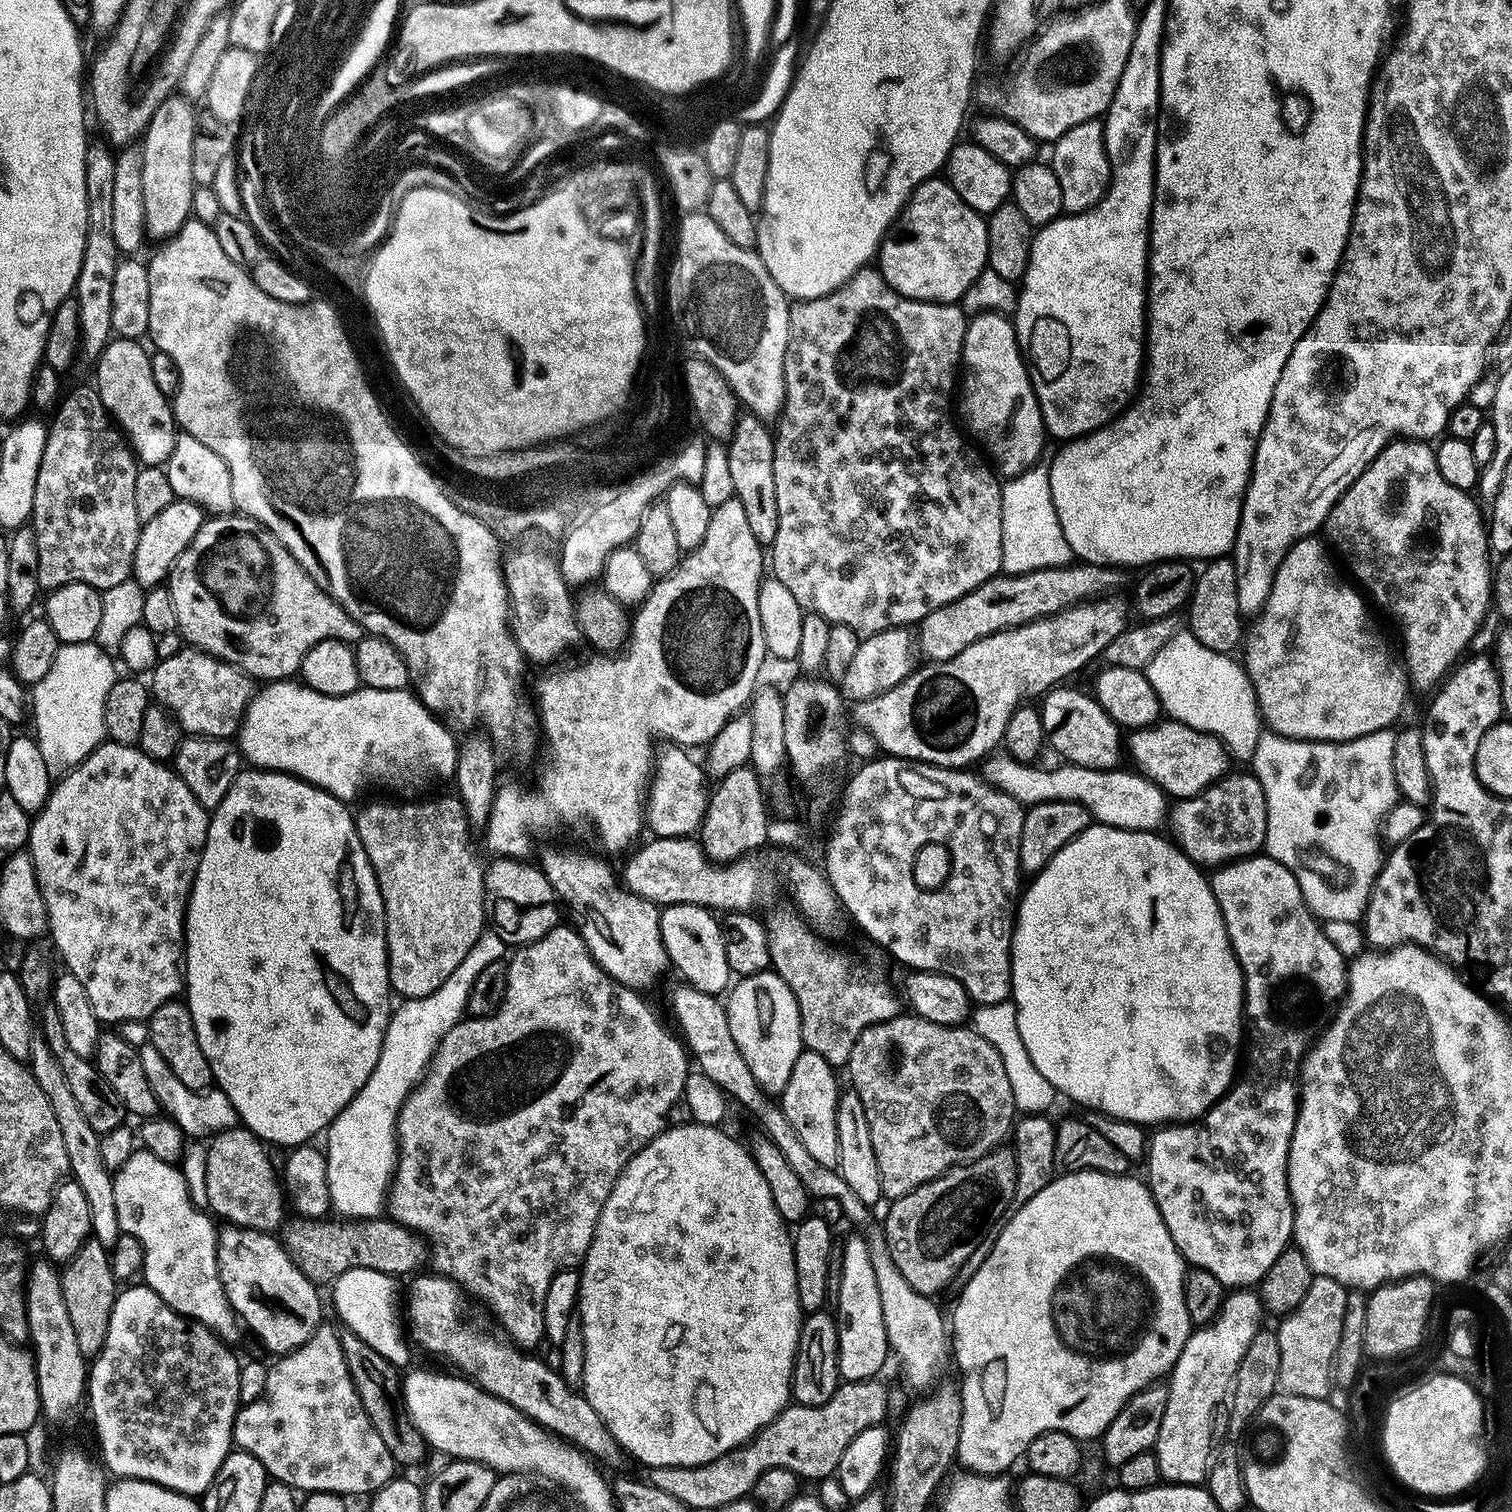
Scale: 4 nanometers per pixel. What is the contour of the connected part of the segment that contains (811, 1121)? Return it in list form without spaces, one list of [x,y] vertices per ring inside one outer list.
[[[804,1050],[794,1062],[790,1080],[779,1097],[778,1103],[783,1108],[790,1126],[798,1130],[798,1138],[806,1145],[806,1150],[822,1166],[836,1168],[838,1162],[838,1126],[836,1125],[836,1102],[840,1099],[841,1089],[836,1088],[837,1069],[822,1058],[822,1054]]]

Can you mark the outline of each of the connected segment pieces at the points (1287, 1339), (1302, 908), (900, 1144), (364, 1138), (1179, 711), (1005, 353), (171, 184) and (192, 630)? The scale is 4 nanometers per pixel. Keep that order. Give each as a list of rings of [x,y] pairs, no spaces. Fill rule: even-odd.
[[[1313,1275],[1310,1288],[1302,1302],[1299,1302],[1295,1310],[1279,1321],[1280,1328],[1275,1329],[1278,1350],[1282,1354],[1279,1387],[1287,1395],[1322,1400],[1329,1395],[1327,1392],[1334,1388],[1336,1351],[1338,1350],[1338,1338],[1342,1338],[1342,1318],[1346,1318],[1348,1293],[1349,1289],[1343,1284],[1334,1282],[1334,1278]]]
[[[1257,854],[1248,856],[1245,860],[1237,860],[1234,864],[1225,864],[1211,873],[1210,883],[1212,893],[1216,895],[1232,949],[1238,958],[1240,969],[1244,972],[1246,1059],[1243,1061],[1242,1075],[1239,1079],[1224,1093],[1224,1097],[1216,1101],[1199,1120],[1173,1122],[1167,1126],[1157,1127],[1153,1131],[1156,1132],[1153,1136],[1151,1133],[1146,1144],[1146,1161],[1148,1160],[1146,1183],[1162,1214],[1162,1222],[1166,1222],[1166,1230],[1170,1230],[1170,1238],[1174,1238],[1174,1246],[1178,1246],[1185,1261],[1192,1268],[1201,1268],[1214,1274],[1214,1278],[1218,1278],[1218,1282],[1224,1285],[1225,1289],[1251,1289],[1253,1286],[1259,1285],[1263,1276],[1270,1270],[1270,1266],[1277,1261],[1278,1256],[1293,1243],[1292,1227],[1296,1211],[1292,1208],[1292,1199],[1288,1189],[1288,1155],[1294,1134],[1296,1110],[1300,1103],[1300,1065],[1304,1057],[1307,1056],[1309,1048],[1317,1039],[1318,1033],[1325,1027],[1330,1013],[1339,1005],[1344,995],[1344,989],[1348,987],[1348,970],[1346,958],[1342,954],[1338,954],[1338,950],[1334,950],[1330,938],[1326,938],[1321,921],[1313,916],[1312,911],[1306,906],[1304,895],[1294,874],[1286,866],[1282,866],[1282,862],[1278,862],[1273,856]]]
[[[915,1014],[895,1016],[886,1022],[862,1030],[862,1034],[854,1042],[854,1050],[848,1059],[846,1071],[848,1071],[849,1078],[852,1079],[851,1091],[856,1092],[858,1098],[862,1098],[862,1107],[866,1109],[866,1122],[870,1125],[870,1142],[874,1142],[874,1158],[878,1158],[878,1178],[882,1178],[882,1197],[889,1201],[910,1194],[910,1190],[938,1178],[954,1166],[974,1162],[986,1153],[1001,1147],[1009,1139],[1014,1121],[1018,1116],[1013,1091],[1010,1090],[1009,1076],[1006,1075],[1002,1058],[999,1057],[998,1051],[994,1050],[994,1046],[971,1026],[958,1024],[942,1026],[938,1022],[923,1020],[921,1016]]]
[[[380,1056],[378,1062],[374,1066],[374,1070],[370,1074],[370,1078],[362,1086],[362,1090],[356,1093],[355,1098],[345,1106],[336,1116],[336,1119],[328,1125],[326,1129],[326,1137],[328,1136],[328,1148],[326,1147],[326,1157],[328,1161],[328,1182],[329,1182],[329,1198],[331,1207],[341,1212],[344,1218],[376,1218],[385,1211],[386,1197],[388,1195],[388,1185],[392,1179],[392,1173],[396,1167],[398,1159],[398,1141],[396,1139],[396,1115],[400,1112],[400,1108],[404,1104],[404,1100],[410,1095],[412,1089],[424,1079],[429,1071],[432,1063],[432,1056]]]
[[[1180,630],[1149,661],[1146,675],[1150,686],[1154,686],[1158,694],[1163,711],[1171,719],[1189,724],[1199,732],[1208,732],[1211,736],[1218,737],[1235,759],[1237,756],[1238,759],[1248,762],[1251,761],[1258,738],[1262,735],[1262,717],[1260,705],[1256,703],[1256,691],[1252,689],[1248,673],[1245,672],[1243,663],[1234,659],[1236,658],[1231,655],[1207,649],[1188,630]]]
[[[984,310],[973,315],[968,321],[968,329],[964,335],[962,364],[965,369],[968,367],[968,373],[965,376],[963,373],[962,384],[964,380],[964,416],[972,427],[971,435],[981,445],[988,444],[987,455],[995,461],[998,468],[1000,463],[999,471],[1005,477],[1017,476],[1018,473],[1033,467],[1039,461],[1036,459],[1044,448],[1046,429],[1040,413],[1040,403],[1036,401],[1036,395],[1028,377],[1028,367],[1024,365],[1024,355],[1020,353],[1020,343],[1016,340],[1013,321],[996,310]]]
[[[183,94],[167,96],[162,106],[154,110],[154,118],[148,123],[142,137],[142,202],[146,206],[144,231],[156,242],[175,237],[179,233],[176,231],[193,215],[190,150],[194,150],[198,112],[192,108],[195,108],[193,101]]]
[[[216,514],[205,519],[194,542],[174,562],[166,586],[174,598],[181,637],[191,647],[240,668],[256,682],[295,677],[302,658],[318,642],[340,640],[354,646],[366,634],[253,516]]]

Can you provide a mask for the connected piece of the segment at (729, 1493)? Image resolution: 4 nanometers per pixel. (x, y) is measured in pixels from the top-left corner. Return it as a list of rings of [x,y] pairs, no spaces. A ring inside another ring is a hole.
[[[879,1379],[850,1380],[841,1383],[839,1390],[822,1406],[802,1406],[789,1403],[770,1422],[757,1432],[747,1444],[730,1450],[718,1458],[705,1464],[694,1466],[658,1466],[648,1468],[648,1483],[658,1486],[658,1490],[666,1490],[666,1494],[674,1494],[678,1502],[686,1502],[689,1510],[727,1506],[730,1502],[744,1497],[751,1497],[754,1482],[766,1470],[781,1468],[790,1470],[801,1481],[819,1482],[828,1476],[835,1476],[838,1462],[842,1462],[842,1454],[846,1454],[846,1446],[862,1434],[862,1430],[870,1430],[883,1425],[884,1415],[890,1412],[890,1392],[880,1385]]]

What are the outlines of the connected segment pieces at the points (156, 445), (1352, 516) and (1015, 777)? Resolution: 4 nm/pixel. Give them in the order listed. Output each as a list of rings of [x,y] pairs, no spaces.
[[[109,339],[96,364],[94,387],[102,402],[122,429],[133,453],[144,466],[160,466],[169,458],[176,445],[178,425],[169,397],[158,390],[154,374],[150,370],[152,357],[140,340]]]
[[[1397,438],[1386,445],[1372,459],[1368,469],[1340,495],[1322,525],[1322,532],[1328,535],[1327,543],[1332,543],[1352,567],[1355,583],[1370,600],[1372,595],[1373,605],[1388,608],[1389,614],[1396,619],[1404,639],[1402,660],[1413,689],[1435,689],[1449,675],[1469,651],[1468,643],[1475,638],[1493,603],[1494,568],[1491,563],[1488,565],[1490,545],[1486,516],[1480,513],[1481,505],[1468,496],[1471,495],[1465,489],[1450,486],[1450,482],[1442,478],[1431,443]]]
[[[995,752],[985,757],[980,766],[982,767],[980,774],[989,785],[1014,797],[1022,806],[1041,804],[1044,801],[1074,801],[1086,806],[1086,810],[1092,815],[1095,823],[1105,824],[1107,828],[1121,828],[1127,832],[1150,832],[1159,829],[1159,824],[1161,827],[1165,823],[1166,813],[1170,808],[1169,797],[1148,777],[1144,777],[1134,770],[1126,772],[1122,770],[1123,768],[1096,769],[1078,767],[1076,764],[1067,762],[1061,763],[1061,765],[1048,770],[1038,768],[1036,764],[1016,760],[1007,753]]]

